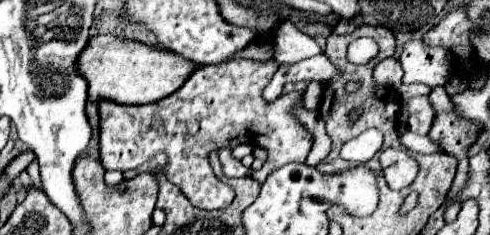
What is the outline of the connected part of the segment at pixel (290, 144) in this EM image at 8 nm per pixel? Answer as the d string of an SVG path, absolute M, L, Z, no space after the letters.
M226 60L220 64L208 64L200 66L180 90L174 94L152 102L152 104L142 104L142 106L126 106L118 104L112 100L98 100L98 116L100 116L100 164L106 170L132 170L144 164L150 156L154 156L158 150L166 150L170 164L166 168L166 176L172 184L176 184L190 204L194 208L202 210L218 210L226 208L234 200L234 190L220 182L210 166L210 152L216 148L236 148L238 144L250 144L250 146L260 146L268 152L268 160L260 170L252 174L254 180L260 184L264 183L269 174L274 170L282 168L288 162L304 162L310 148L312 148L312 134L290 114L294 102L302 100L300 92L292 92L288 96L280 96L276 102L266 102L262 100L262 90L270 82L270 76L276 72L278 64L276 60L268 62L258 62L258 60Z

